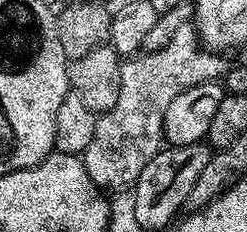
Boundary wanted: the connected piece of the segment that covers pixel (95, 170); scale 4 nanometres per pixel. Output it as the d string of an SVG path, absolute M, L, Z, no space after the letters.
M193 25L176 28L176 36L164 44L159 50L148 50L127 57L122 64L122 75L120 76L120 96L111 110L105 114L97 115L96 132L92 136L92 144L81 154L82 163L92 176L92 180L103 191L122 192L133 187L137 182L140 172L144 172L148 160L156 156L164 146L164 114L168 112L168 104L180 96L180 92L188 92L196 84L213 82L221 79L228 70L228 63L221 53L207 50L202 45L198 31Z

